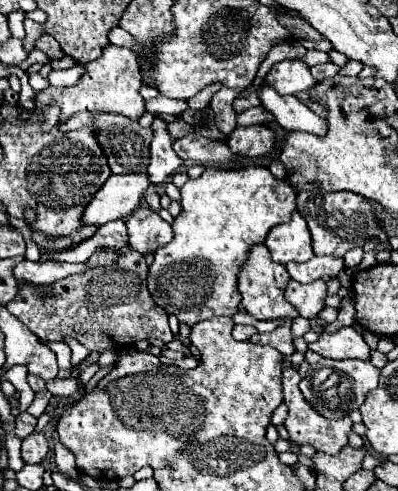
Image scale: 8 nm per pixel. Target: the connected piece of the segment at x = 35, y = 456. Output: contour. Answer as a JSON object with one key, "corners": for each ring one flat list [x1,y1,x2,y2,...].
{"corners":[[32,432,22,440,22,458,26,464,38,464,48,452,48,438,44,432]]}

